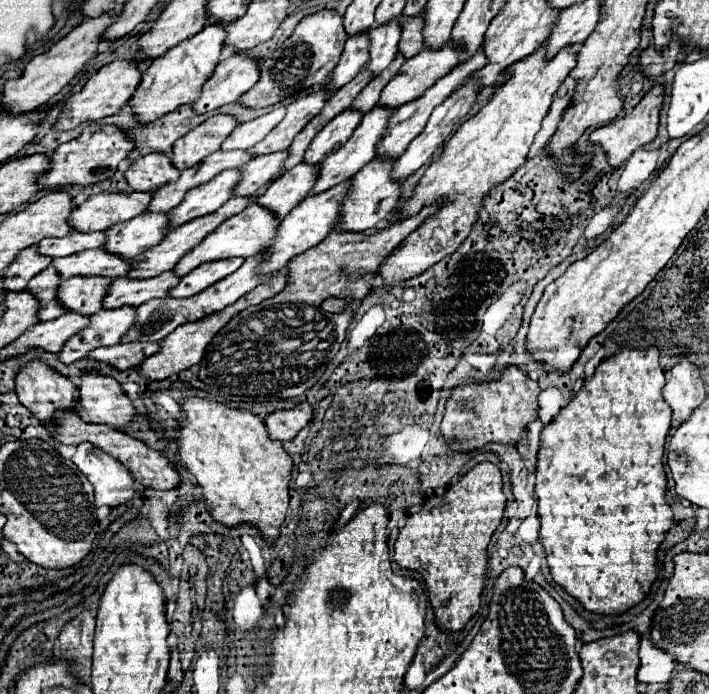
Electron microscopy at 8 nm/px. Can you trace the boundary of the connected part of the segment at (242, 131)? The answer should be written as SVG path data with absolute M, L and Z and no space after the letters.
M276 107L274 111L254 119L254 121L248 121L248 123L242 123L238 125L222 143L222 151L232 151L232 149L250 149L254 147L258 141L262 141L286 115L286 109L284 107Z

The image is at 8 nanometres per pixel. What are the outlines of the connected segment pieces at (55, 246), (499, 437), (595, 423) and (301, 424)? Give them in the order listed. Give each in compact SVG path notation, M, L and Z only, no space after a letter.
M70 231L70 235L60 237L60 239L42 239L38 243L38 253L46 257L66 257L80 253L84 249L96 249L104 243L104 233L80 233L80 231Z
M508 367L500 381L492 383L470 383L452 389L452 397L446 403L446 413L442 421L442 435L446 443L462 443L460 453L482 449L488 443L516 445L522 433L532 421L538 419L538 395L540 387L518 367Z
M622 349L618 355L602 361L594 377L584 383L584 387L574 395L574 399L560 411L560 415L544 427L542 443L538 451L538 467L536 467L536 495L538 495L538 515L540 515L540 541L546 551L546 559L550 565L550 573L554 583L558 583L568 595L580 601L580 605L598 615L622 615L634 605L638 605L648 593L652 583L658 577L658 559L656 551L660 543L666 539L674 523L674 513L666 503L666 473L664 473L664 443L670 431L670 407L664 403L662 397L664 387L664 371L658 365L658 349Z
M304 401L292 409L270 413L264 423L266 423L270 439L292 441L310 421L312 421L312 407L310 403Z

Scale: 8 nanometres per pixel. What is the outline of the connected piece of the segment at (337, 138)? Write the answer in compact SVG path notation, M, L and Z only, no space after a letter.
M342 111L340 117L334 117L310 143L310 147L304 153L304 163L314 165L320 163L322 159L326 159L326 155L330 155L332 151L338 151L340 145L344 145L350 135L354 133L354 129L358 127L362 119L360 111Z

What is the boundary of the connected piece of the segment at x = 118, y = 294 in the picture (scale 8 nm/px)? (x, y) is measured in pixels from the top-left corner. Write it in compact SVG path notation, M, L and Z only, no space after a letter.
M174 271L152 279L112 279L108 293L102 301L104 309L120 309L120 307L138 307L154 297L168 297L168 291L178 283Z

